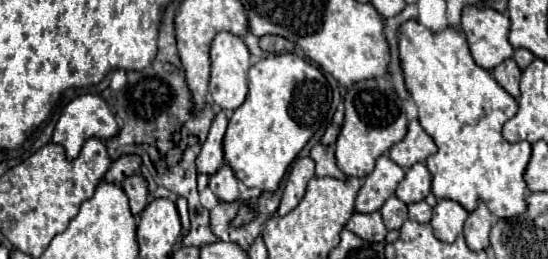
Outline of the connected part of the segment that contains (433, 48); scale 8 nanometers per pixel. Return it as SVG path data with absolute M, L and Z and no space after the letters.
M408 19L398 29L398 51L406 89L418 105L420 125L438 145L438 153L426 159L428 171L432 173L432 193L436 195L436 199L458 201L466 211L474 211L476 201L484 199L488 209L502 219L510 219L524 213L524 197L528 193L528 187L522 181L522 173L530 159L530 143L508 143L502 137L504 121L514 117L518 111L516 99L496 83L488 69L476 65L466 39L454 27L446 27L438 33L432 33L416 19Z

